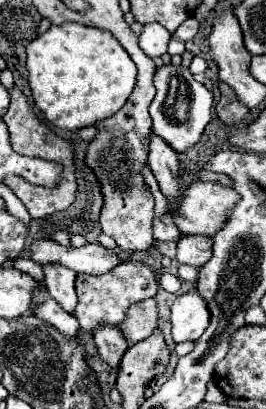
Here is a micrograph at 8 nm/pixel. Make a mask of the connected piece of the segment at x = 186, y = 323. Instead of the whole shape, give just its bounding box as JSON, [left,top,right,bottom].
[172,289,210,343]

